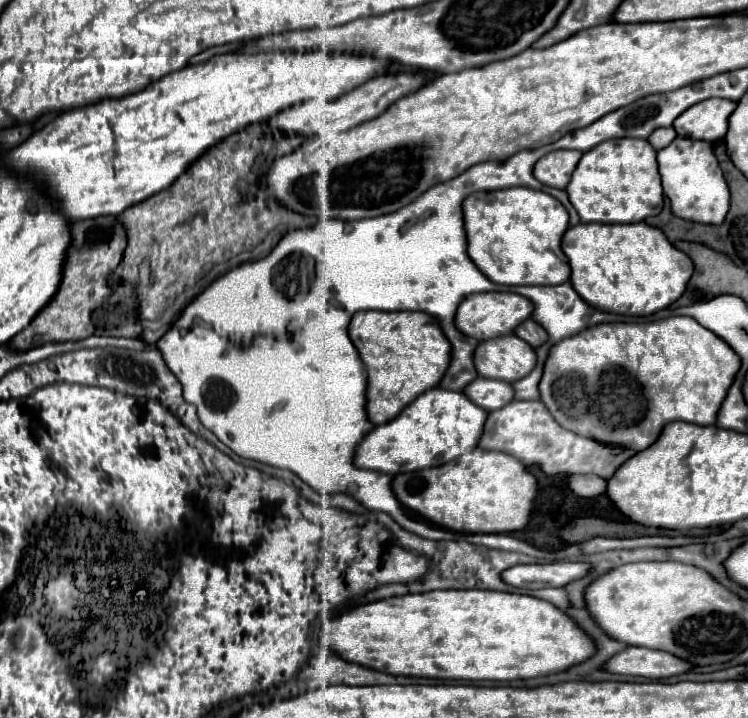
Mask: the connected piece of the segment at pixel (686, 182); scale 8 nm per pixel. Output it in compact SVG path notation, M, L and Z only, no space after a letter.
M677 137L671 145L661 149L661 153L657 153L657 163L659 157L663 191L671 201L673 213L687 221L721 225L721 221L725 221L725 213L729 211L729 187L725 185L723 171L717 163L717 157L713 155L711 143L689 137Z

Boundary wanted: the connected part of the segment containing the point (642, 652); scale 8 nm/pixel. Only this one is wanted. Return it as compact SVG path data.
M627 647L627 649L619 651L617 655L613 655L603 665L603 671L607 671L607 673L637 675L637 677L645 677L645 679L673 677L687 669L691 669L691 665L677 661L677 657L671 657L671 653L651 651L645 647Z

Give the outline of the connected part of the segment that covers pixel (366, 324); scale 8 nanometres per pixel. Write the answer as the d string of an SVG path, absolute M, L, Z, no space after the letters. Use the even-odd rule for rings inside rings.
M357 311L349 323L349 339L359 351L359 357L367 371L367 419L375 425L387 423L397 413L409 405L415 397L419 397L423 391L433 389L439 385L445 369L449 367L451 357L451 345L447 337L443 335L437 319L433 315L425 315L421 311Z

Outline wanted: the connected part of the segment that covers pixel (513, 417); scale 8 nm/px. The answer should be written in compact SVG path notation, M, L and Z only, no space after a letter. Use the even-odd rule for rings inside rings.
M511 401L505 407L491 411L485 421L485 435L479 439L481 449L503 451L517 457L523 465L541 465L547 475L571 475L571 473L595 473L603 479L609 479L617 465L627 461L635 451L625 451L613 445L601 445L593 439L579 437L561 429L549 417L549 411L541 401ZM491 433L491 435L489 435Z

